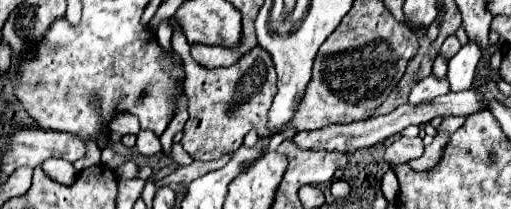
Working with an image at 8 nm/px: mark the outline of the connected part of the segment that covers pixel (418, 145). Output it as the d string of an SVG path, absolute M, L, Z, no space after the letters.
M399 138L385 150L385 162L391 166L409 162L423 154L423 140L421 138Z

